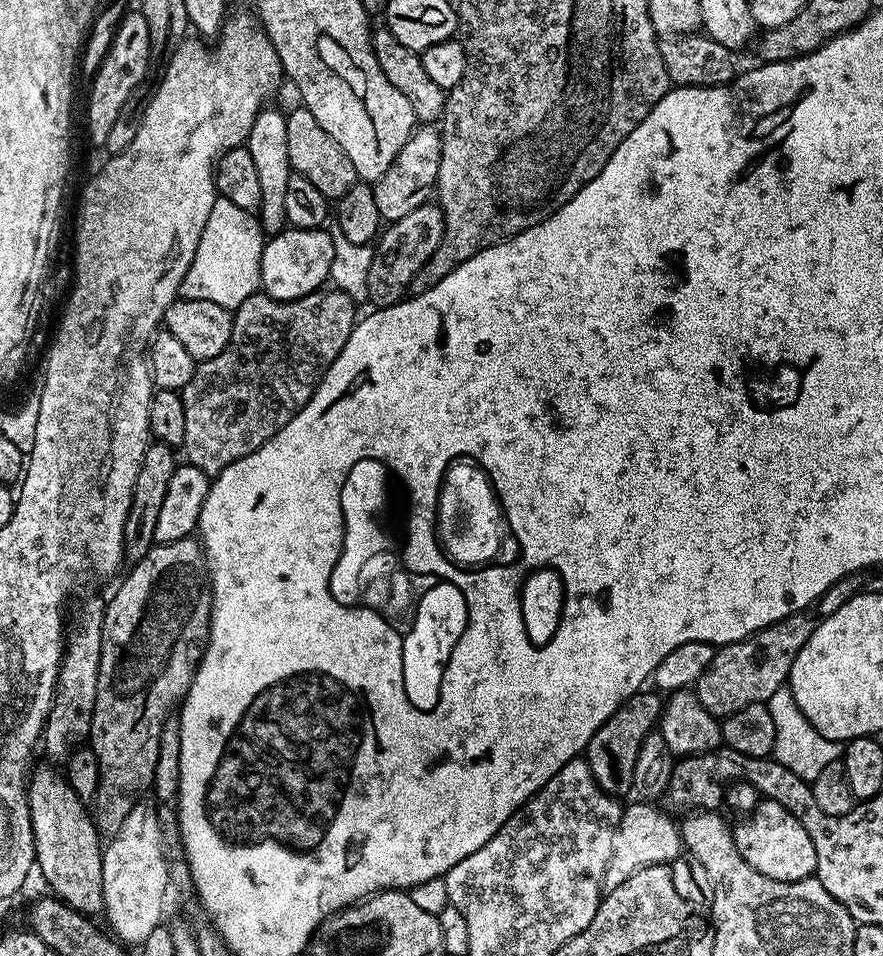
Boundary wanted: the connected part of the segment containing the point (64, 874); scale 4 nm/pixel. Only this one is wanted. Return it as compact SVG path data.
M38 768L28 782L28 805L36 843L35 867L59 899L85 916L95 917L104 911L101 833L89 809L88 812L84 809L87 808L85 801L74 794L67 779L52 768Z

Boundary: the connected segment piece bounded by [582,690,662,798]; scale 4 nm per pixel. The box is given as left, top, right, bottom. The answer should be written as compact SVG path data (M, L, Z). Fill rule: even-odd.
M641 690L636 692L590 738L587 748L584 749L583 759L588 761L590 774L594 782L603 792L617 798L624 798L632 792L634 782L634 762L638 758L638 750L642 748L642 742L646 734L657 727L660 710L662 707L662 696L659 691Z

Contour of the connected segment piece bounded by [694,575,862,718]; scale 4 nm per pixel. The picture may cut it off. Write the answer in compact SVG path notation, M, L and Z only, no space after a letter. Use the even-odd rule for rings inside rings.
M859 575L842 578L834 582L827 594L816 601L814 610L787 616L784 620L750 634L745 640L717 647L710 666L702 670L702 678L698 678L694 685L694 691L702 706L710 710L712 716L723 718L734 714L734 710L742 710L742 706L768 701L774 690L785 687L790 666L794 666L794 658L798 658L798 650L806 646L810 634L821 619L838 610L838 606L842 606L850 597L861 591L860 579Z

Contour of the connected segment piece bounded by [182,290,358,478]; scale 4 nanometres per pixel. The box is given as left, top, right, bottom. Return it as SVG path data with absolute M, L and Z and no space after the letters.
M257 290L250 298L246 298L246 302L242 302L242 306L234 309L232 333L230 342L226 342L226 350L222 350L222 354L214 358L199 361L194 370L194 378L190 378L190 382L186 382L186 386L182 389L186 410L186 434L182 452L188 455L185 456L187 463L198 466L198 470L202 470L209 478L214 478L222 470L226 470L226 466L238 462L238 458L246 458L246 454L254 454L254 450L258 450L270 438L274 438L274 434L278 434L278 430L282 430L282 426L286 426L286 422L290 422L290 418L294 418L294 414L298 414L298 410L302 410L306 402L310 402L317 386L324 381L326 370L338 358L338 354L342 354L342 346L346 346L352 327L356 325L358 319L358 311L356 312L358 304L355 301L339 290L328 291L317 290L297 300L273 300L271 296L265 296L263 291Z

